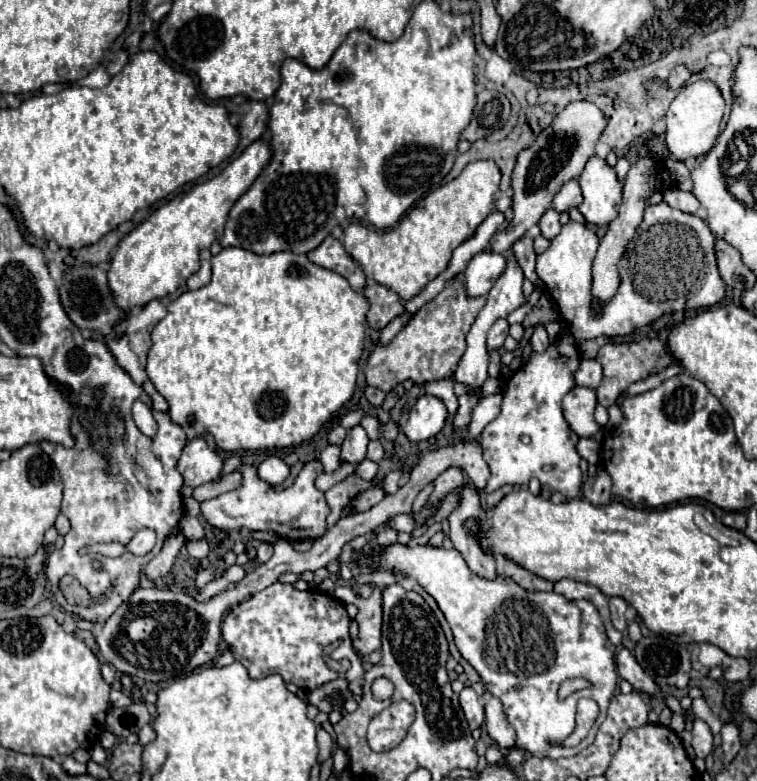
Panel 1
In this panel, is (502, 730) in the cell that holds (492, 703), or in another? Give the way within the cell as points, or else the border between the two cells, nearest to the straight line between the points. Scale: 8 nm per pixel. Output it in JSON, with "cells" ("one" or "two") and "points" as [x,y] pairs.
{"cells":"one","points":[[497,717]]}

